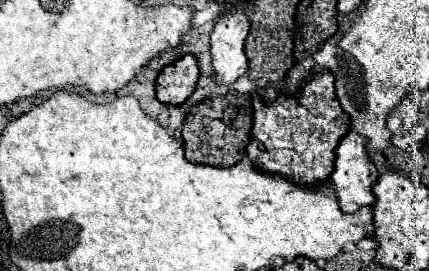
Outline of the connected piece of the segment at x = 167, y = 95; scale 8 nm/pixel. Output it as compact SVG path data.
M185 55L179 61L161 69L155 79L157 99L165 105L181 105L189 99L199 77L199 67L195 57Z

